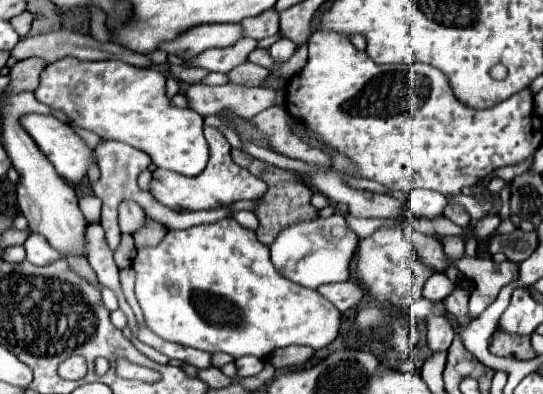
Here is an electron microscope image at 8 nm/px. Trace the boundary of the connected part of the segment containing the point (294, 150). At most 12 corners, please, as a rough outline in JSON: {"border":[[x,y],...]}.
{"border":[[283,105],[251,119],[271,145],[293,159],[331,167],[325,151],[311,147],[289,127]]}

